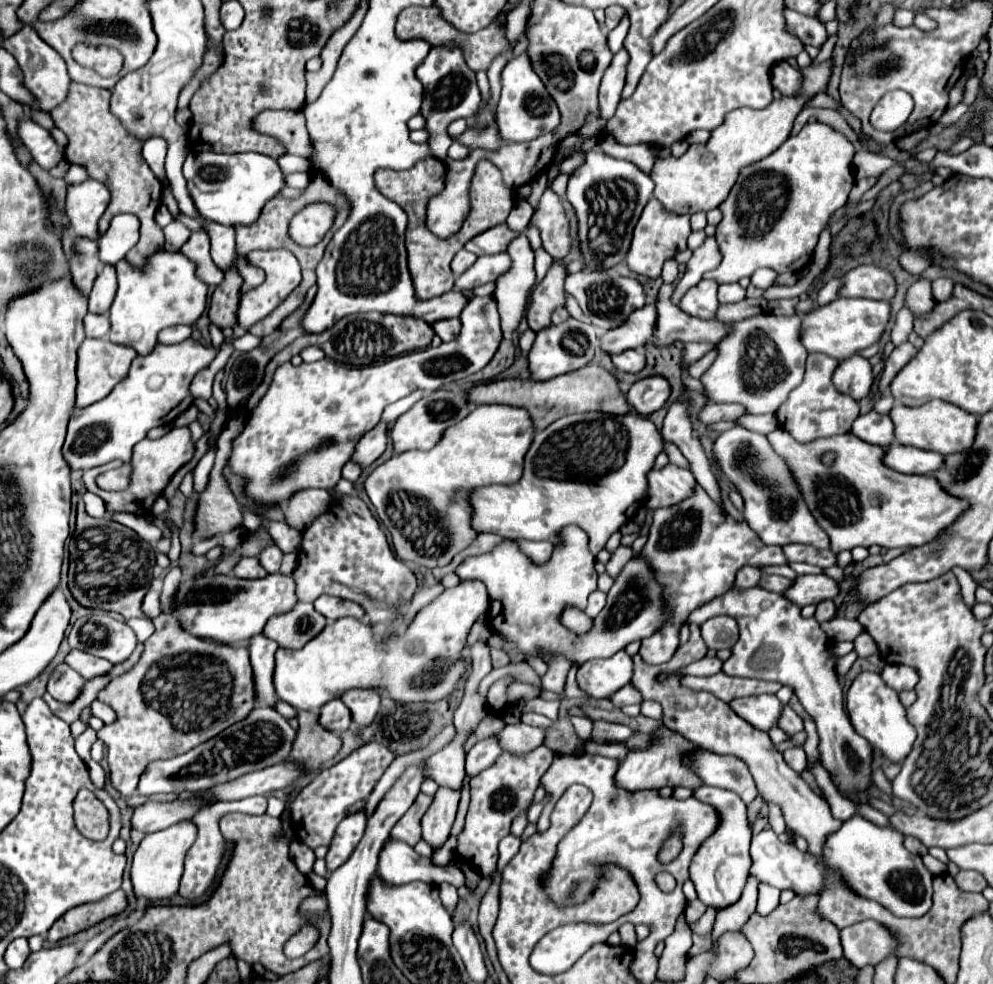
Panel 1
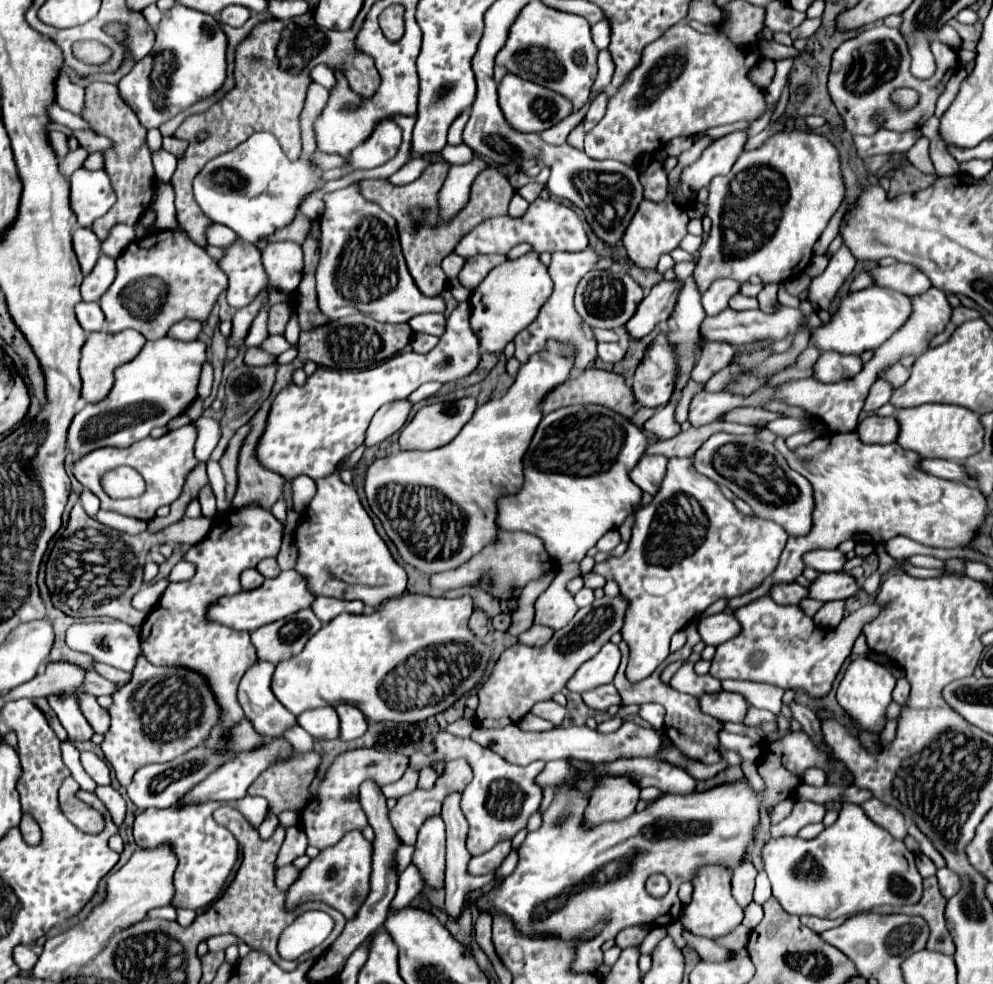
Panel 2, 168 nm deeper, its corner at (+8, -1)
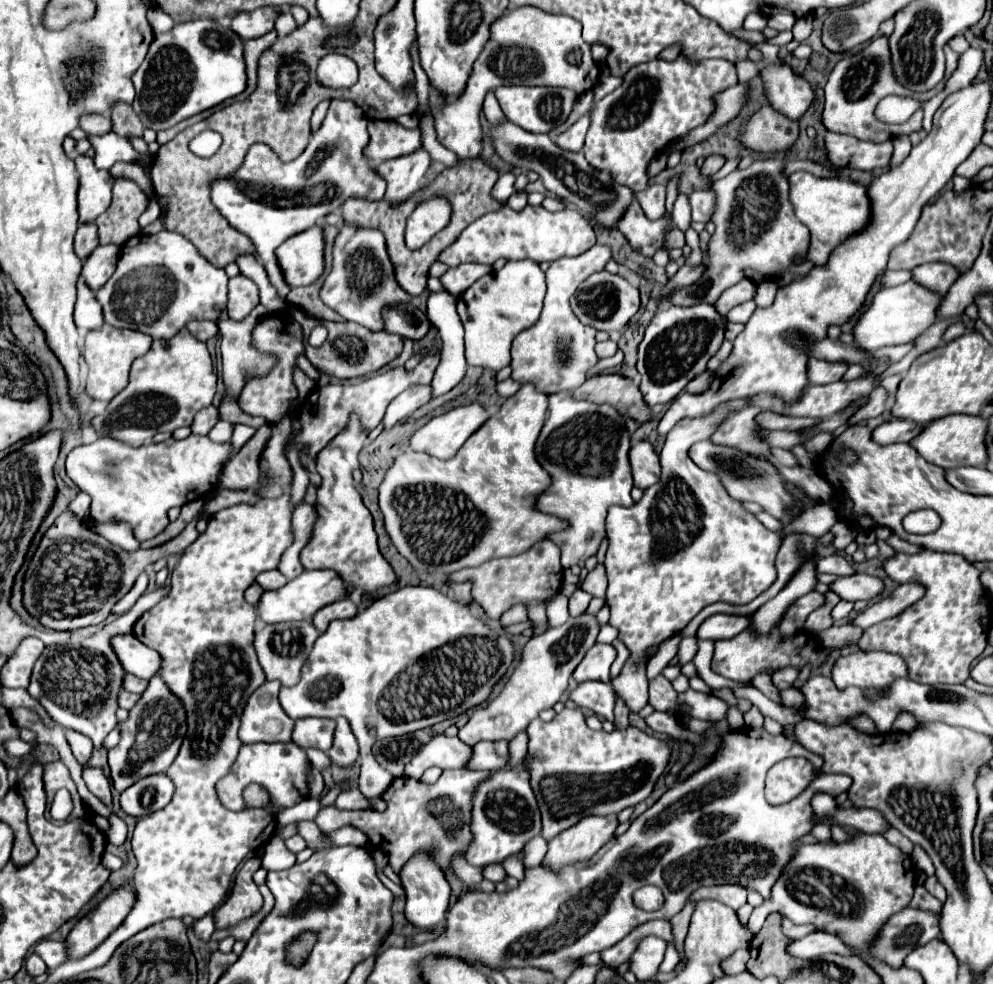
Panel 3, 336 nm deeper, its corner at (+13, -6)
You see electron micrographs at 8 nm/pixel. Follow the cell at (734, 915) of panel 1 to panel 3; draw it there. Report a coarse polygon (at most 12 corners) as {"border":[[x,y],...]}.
{"border":[[702,886],[692,900],[718,900],[732,910],[746,904],[746,888]]}

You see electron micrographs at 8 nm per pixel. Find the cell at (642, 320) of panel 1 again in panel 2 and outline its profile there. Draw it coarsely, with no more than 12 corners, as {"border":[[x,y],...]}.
{"border":[[679,281],[651,289],[625,325],[631,339],[643,339],[669,319]]}

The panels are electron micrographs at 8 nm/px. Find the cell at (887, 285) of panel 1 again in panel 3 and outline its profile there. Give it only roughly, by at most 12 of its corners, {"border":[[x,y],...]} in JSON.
{"border":[[944,262],[914,268],[914,280],[944,294],[960,276]]}

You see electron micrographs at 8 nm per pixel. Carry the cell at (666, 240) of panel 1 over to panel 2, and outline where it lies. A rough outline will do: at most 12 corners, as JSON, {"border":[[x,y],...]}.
{"border":[[643,199],[623,235],[627,257],[655,269],[687,235],[673,201]]}

